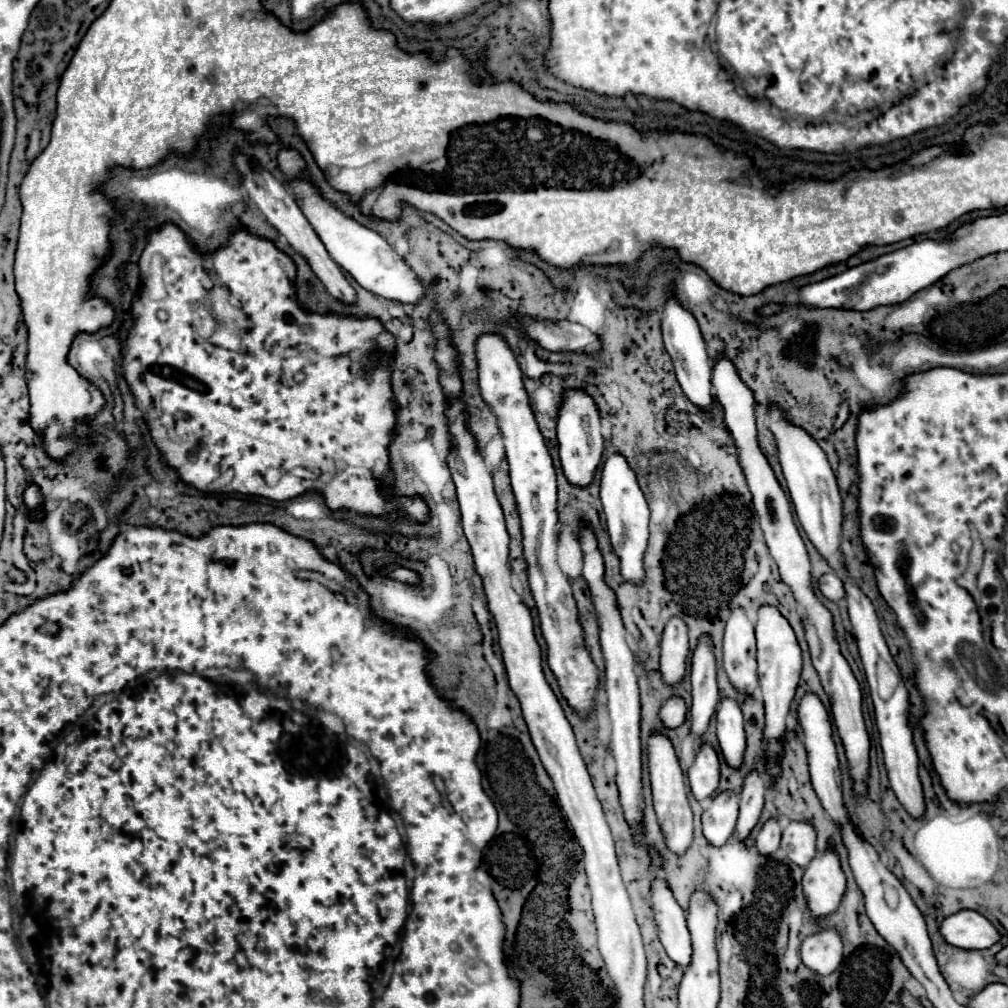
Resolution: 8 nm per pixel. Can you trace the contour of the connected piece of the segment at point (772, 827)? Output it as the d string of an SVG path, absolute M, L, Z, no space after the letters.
M766 821L764 827L760 829L756 841L758 841L758 843L756 843L758 853L764 855L764 857L770 857L770 855L778 849L778 841L780 841L778 821Z

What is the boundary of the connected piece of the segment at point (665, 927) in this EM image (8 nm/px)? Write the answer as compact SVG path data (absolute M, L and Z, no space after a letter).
M654 879L652 883L652 905L658 937L668 957L676 965L688 967L692 961L692 939L686 925L686 911L674 901L674 895L662 879Z

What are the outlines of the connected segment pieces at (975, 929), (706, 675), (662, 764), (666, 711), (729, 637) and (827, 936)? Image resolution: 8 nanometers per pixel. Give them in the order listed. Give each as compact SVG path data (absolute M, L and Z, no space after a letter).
M968 909L946 917L940 925L940 933L946 943L960 949L988 949L1000 939L1000 933L984 915Z
M702 637L692 653L692 707L690 707L690 733L702 737L716 713L720 695L716 685L716 661L710 649L710 639Z
M652 735L648 741L648 763L650 763L650 781L652 781L652 797L654 797L654 811L666 841L666 847L682 857L690 843L692 843L692 809L688 805L686 787L684 787L684 775L678 765L674 747L668 737Z
M670 697L668 701L664 701L664 705L660 707L658 719L662 721L662 725L666 729L676 729L686 721L686 705L684 699L680 697Z
M734 609L724 631L724 671L736 691L754 697L758 691L754 627L744 609Z
M834 929L818 931L802 943L802 963L818 975L834 973L842 963L842 939Z

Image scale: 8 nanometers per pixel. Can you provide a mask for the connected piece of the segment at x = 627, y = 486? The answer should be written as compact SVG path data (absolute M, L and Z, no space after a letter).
M612 453L602 469L602 485L600 485L600 499L604 505L608 535L614 553L620 559L620 575L624 581L632 585L644 583L644 551L648 547L648 503L644 493L638 487L634 471L628 467L626 459L618 453Z

